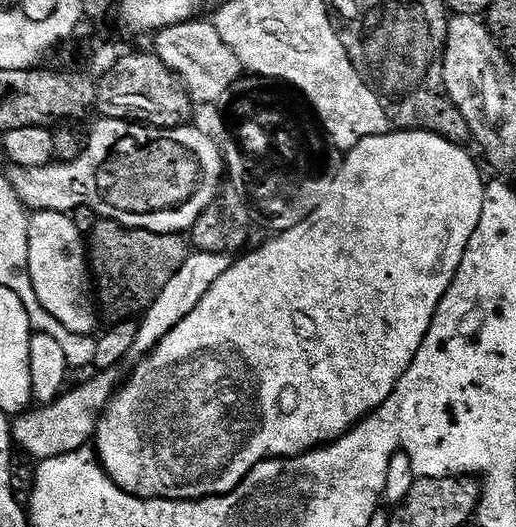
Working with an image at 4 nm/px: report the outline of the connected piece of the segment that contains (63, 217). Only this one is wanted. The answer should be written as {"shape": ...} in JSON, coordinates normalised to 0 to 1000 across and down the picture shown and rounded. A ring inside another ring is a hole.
{"shape":[[[66,402],[56,425],[60,531],[85,590],[140,634],[182,638],[192,628],[194,592],[178,545],[169,457],[124,402]]]}

